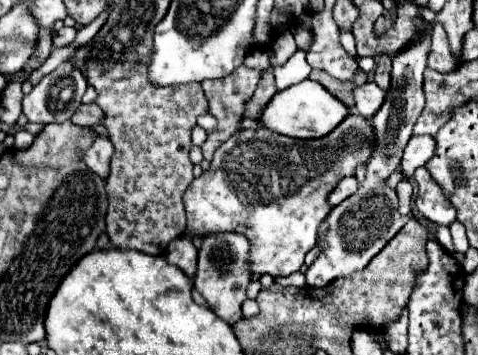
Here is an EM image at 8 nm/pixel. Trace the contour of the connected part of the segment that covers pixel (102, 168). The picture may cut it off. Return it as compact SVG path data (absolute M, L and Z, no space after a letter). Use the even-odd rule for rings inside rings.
M94 133L94 143L90 145L90 149L86 149L80 159L86 163L86 167L90 171L94 171L96 175L100 175L102 179L108 177L108 161L112 157L112 143L108 141L108 137Z

